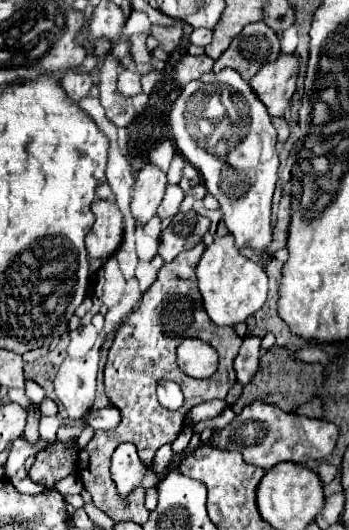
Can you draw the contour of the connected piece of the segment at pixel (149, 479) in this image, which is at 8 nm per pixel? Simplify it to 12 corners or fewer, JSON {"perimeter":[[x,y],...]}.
{"perimeter":[[134,443],[114,451],[110,471],[126,497],[138,485],[156,483],[154,469],[142,467]]}

